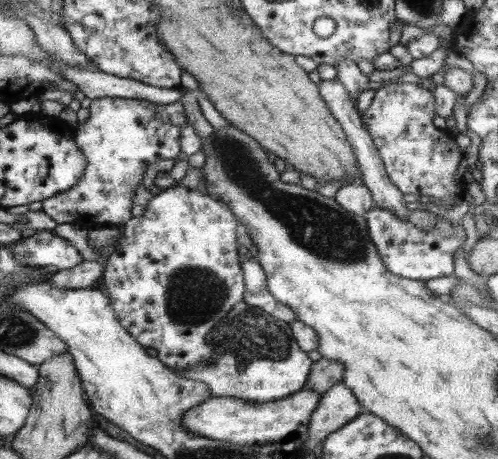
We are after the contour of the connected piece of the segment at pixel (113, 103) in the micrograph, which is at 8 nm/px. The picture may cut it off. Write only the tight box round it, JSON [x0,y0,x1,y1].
[40,97,187,229]

